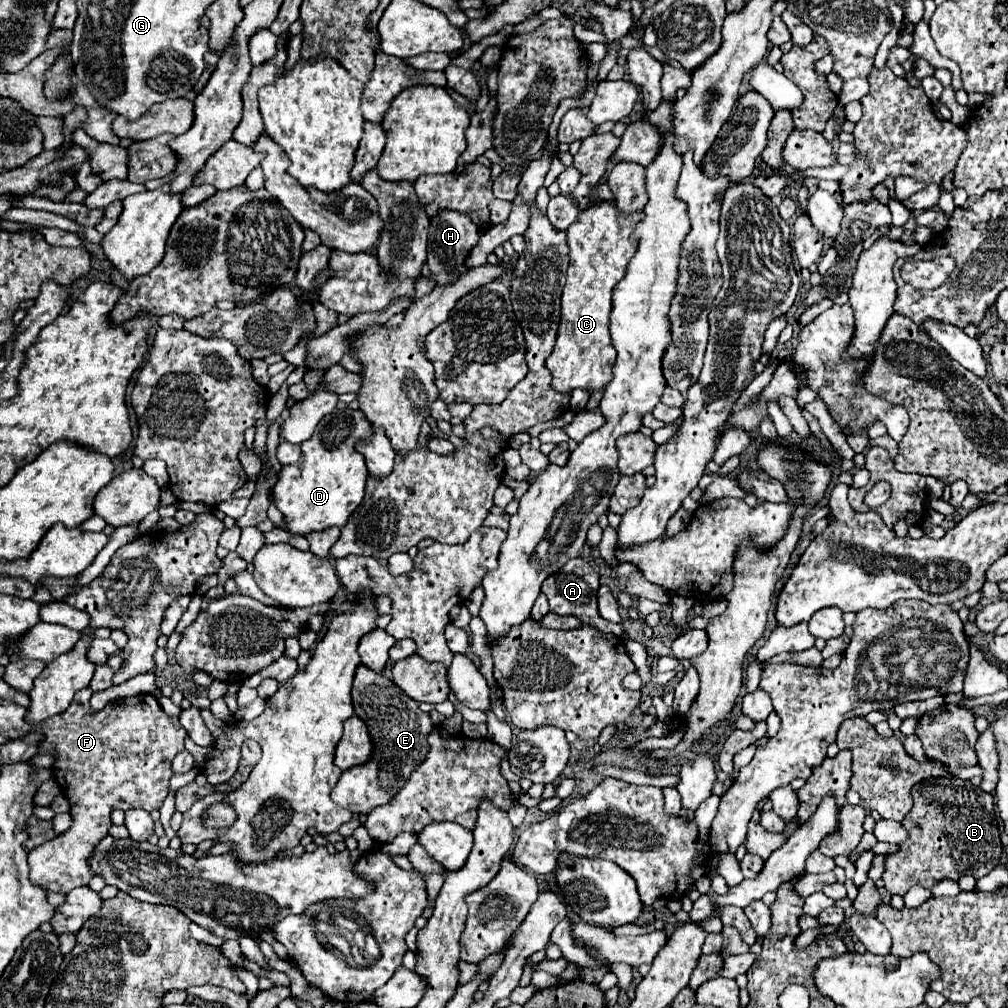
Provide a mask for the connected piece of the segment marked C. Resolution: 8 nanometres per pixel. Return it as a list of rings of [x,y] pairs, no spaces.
[[[601,201],[581,211],[577,221],[565,231],[569,245],[569,269],[561,297],[557,343],[547,359],[555,391],[571,393],[577,387],[595,391],[613,379],[611,369],[617,355],[609,335],[611,291],[625,277],[627,265],[637,251],[637,241],[631,235],[641,219],[643,211],[625,215],[613,201]]]

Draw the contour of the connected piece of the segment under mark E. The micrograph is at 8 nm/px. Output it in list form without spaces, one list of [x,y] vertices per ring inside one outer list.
[[[359,665],[353,681],[353,709],[369,729],[373,751],[367,763],[355,765],[341,773],[331,791],[331,799],[337,805],[347,807],[351,813],[367,815],[375,807],[387,805],[399,793],[411,773],[425,761],[429,753],[427,733],[433,731],[433,723],[429,713],[423,713],[419,703],[405,695],[391,679],[373,673],[363,665]]]

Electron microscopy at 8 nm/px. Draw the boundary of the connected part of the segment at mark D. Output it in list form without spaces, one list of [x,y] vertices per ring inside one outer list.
[[[335,409],[333,413],[325,415],[319,421],[313,437],[309,441],[301,443],[301,459],[293,465],[281,467],[281,471],[277,475],[277,483],[273,487],[273,501],[275,501],[275,507],[283,513],[285,521],[287,521],[283,525],[285,531],[289,531],[293,535],[309,535],[313,531],[323,531],[329,527],[343,527],[347,523],[349,515],[363,501],[365,479],[369,475],[363,455],[355,451],[355,443],[359,439],[371,439],[371,423],[365,421],[365,415],[361,411]]]

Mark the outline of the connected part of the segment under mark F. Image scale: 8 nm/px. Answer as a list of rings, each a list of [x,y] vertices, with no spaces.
[[[135,695],[111,701],[103,711],[91,713],[89,703],[73,701],[65,713],[59,713],[43,723],[39,723],[43,731],[47,731],[47,741],[39,747],[39,753],[55,751],[57,761],[53,765],[55,779],[63,789],[65,797],[71,803],[73,825],[53,841],[47,841],[29,853],[29,879],[33,885],[45,891],[69,893],[75,887],[83,887],[89,883],[91,869],[89,869],[89,855],[93,853],[93,845],[103,839],[111,827],[111,809],[131,809],[139,807],[145,811],[159,809],[163,799],[169,793],[169,779],[171,779],[171,761],[179,751],[183,751],[185,731],[179,723],[179,717],[167,717],[153,695]]]

